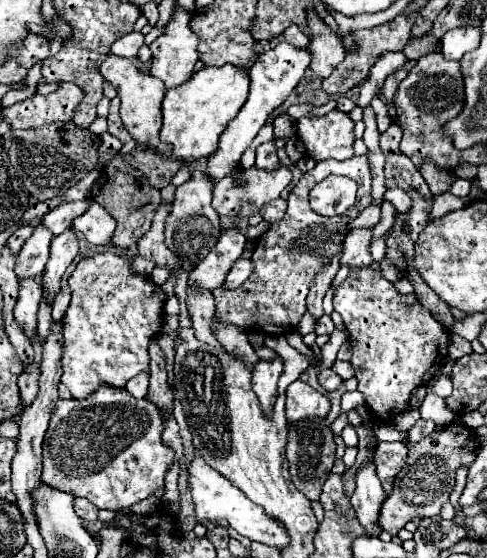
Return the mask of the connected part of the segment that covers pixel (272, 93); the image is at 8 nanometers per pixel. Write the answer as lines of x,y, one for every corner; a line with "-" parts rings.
278,42
274,48
262,52
254,66
250,68
250,94
242,110
238,112
238,118
230,122
226,128
226,134
222,134
222,142
218,144
218,150
208,158
208,174
218,180
230,174
232,168
238,166
242,152
250,146
258,130
268,122
270,114
288,98
288,94
296,88
300,78
304,76
304,70
310,64
310,50
308,48
294,48
288,42

